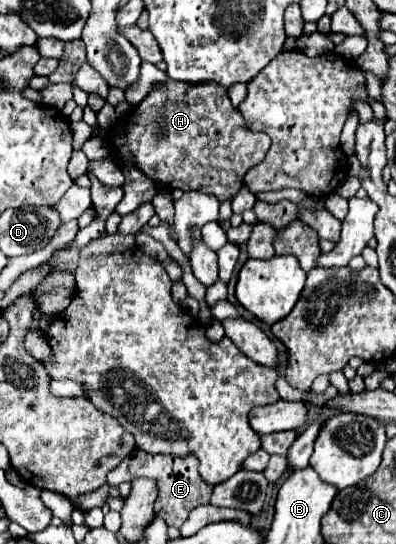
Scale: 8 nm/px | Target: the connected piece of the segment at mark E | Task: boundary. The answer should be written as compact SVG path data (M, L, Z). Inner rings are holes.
M139 448L135 452L131 452L131 456L127 456L127 460L123 460L123 464L119 464L117 468L113 468L107 474L107 484L117 486L121 482L133 482L135 478L141 478L141 476L157 480L159 496L155 502L155 514L159 518L163 518L167 522L167 526L175 526L175 528L179 528L187 520L187 516L193 508L209 502L211 488L213 488L199 476L199 460L195 454L187 454L187 456L147 454Z

